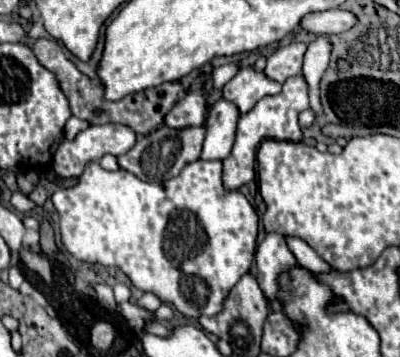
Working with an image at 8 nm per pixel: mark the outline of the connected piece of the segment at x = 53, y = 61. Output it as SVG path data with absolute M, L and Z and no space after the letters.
M37 38L31 50L35 52L39 64L55 74L61 92L69 100L69 108L71 108L73 116L77 116L79 120L85 120L89 124L115 122L115 124L129 126L131 130L135 130L139 134L149 134L151 130L159 128L163 124L165 114L173 108L173 104L179 100L179 94L181 94L179 82L167 82L167 84L161 84L161 86L153 86L153 88L147 88L147 90L139 90L139 92L127 94L125 98L121 98L117 102L111 102L111 100L105 100L105 96L103 96L103 92L105 92L103 84L99 84L99 82L91 80L89 76L81 74L77 70L77 66L63 54L61 46L55 40Z

